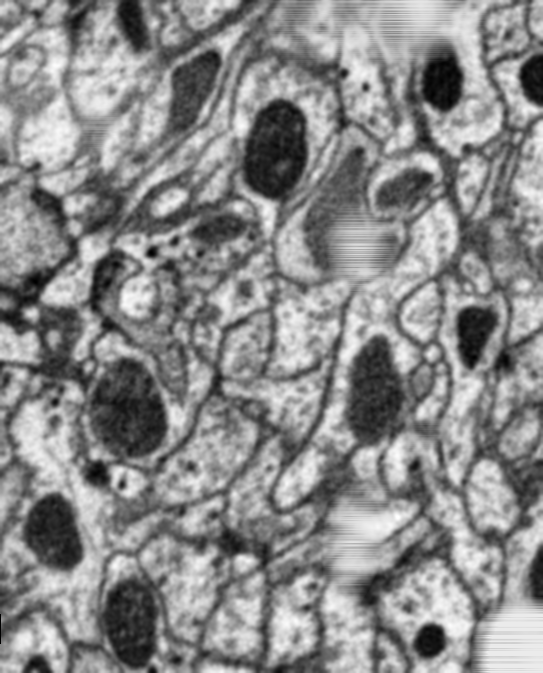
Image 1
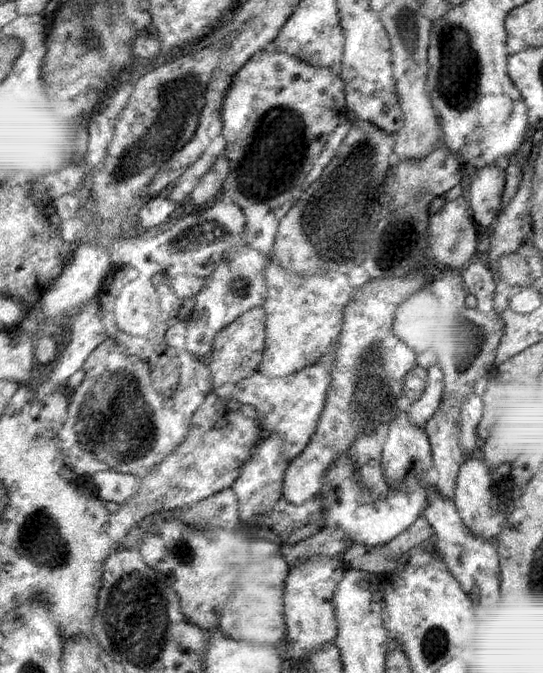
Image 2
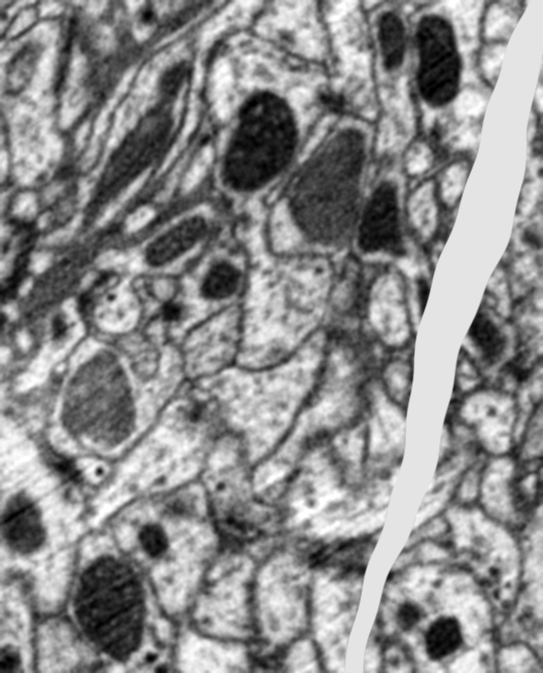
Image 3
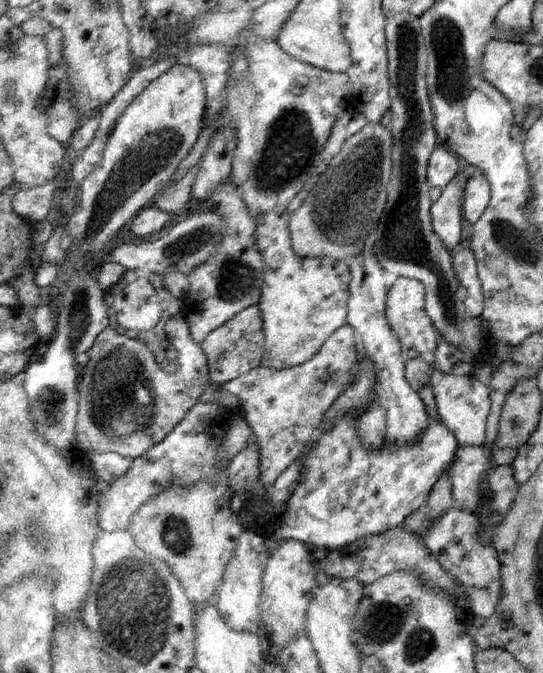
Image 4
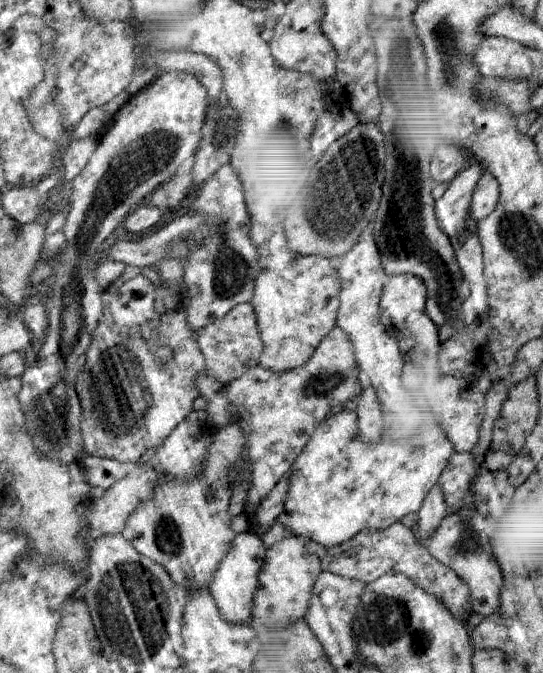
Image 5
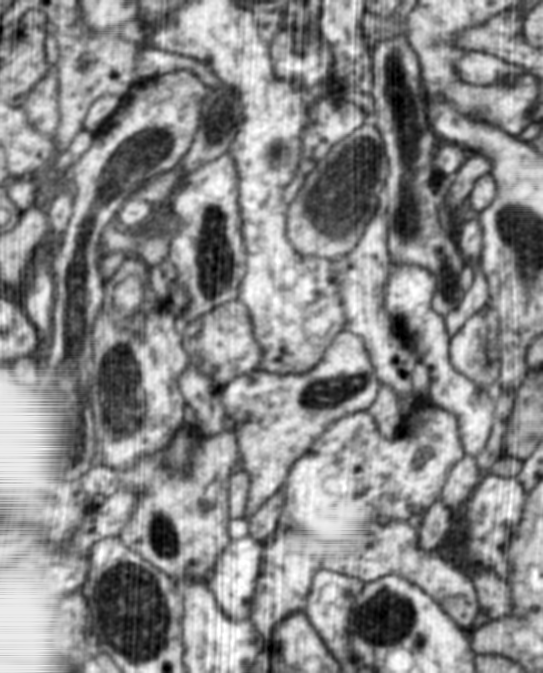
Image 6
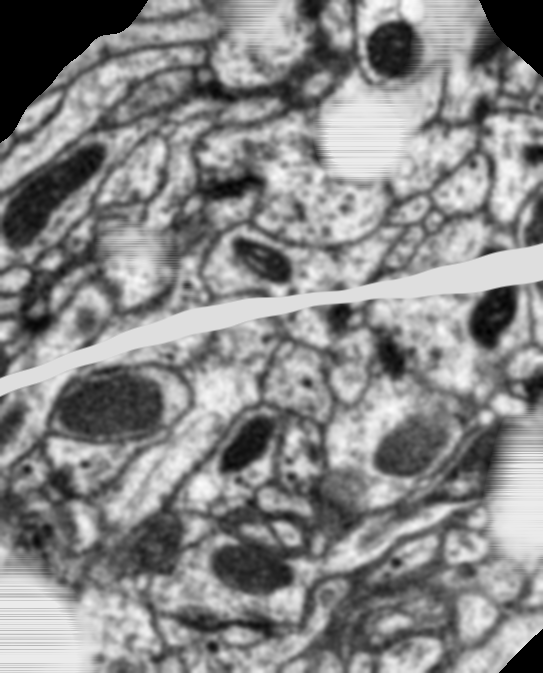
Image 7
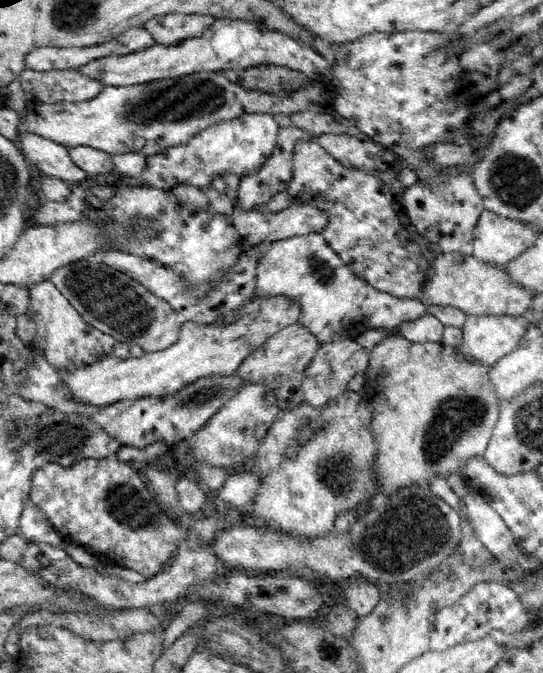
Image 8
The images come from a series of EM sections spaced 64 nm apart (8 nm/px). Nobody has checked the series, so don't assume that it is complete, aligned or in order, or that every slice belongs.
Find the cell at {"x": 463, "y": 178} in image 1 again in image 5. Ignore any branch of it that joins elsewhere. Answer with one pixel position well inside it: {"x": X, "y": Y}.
{"x": 486, "y": 198}

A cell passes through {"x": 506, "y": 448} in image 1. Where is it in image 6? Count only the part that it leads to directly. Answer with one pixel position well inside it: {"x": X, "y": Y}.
{"x": 531, "y": 420}

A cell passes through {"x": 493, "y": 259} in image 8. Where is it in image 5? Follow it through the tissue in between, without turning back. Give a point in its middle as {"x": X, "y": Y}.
{"x": 336, "y": 599}

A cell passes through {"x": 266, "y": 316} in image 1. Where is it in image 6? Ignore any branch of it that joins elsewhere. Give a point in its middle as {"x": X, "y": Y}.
{"x": 221, "y": 346}

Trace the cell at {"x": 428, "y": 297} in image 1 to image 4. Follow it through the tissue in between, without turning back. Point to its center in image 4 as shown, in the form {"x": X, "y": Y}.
{"x": 408, "y": 316}

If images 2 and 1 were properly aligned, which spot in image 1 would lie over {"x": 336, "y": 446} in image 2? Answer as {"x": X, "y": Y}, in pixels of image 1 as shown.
{"x": 335, "y": 448}

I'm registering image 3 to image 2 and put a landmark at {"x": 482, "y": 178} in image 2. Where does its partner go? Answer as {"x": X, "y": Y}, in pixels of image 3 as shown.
{"x": 450, "y": 165}

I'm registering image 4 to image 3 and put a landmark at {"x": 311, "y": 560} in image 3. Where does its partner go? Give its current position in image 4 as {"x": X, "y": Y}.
{"x": 317, "y": 565}

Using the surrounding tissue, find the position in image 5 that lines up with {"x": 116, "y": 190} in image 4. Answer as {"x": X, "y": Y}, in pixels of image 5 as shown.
{"x": 114, "y": 187}

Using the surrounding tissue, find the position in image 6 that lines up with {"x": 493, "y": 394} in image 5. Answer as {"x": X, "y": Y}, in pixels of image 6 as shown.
{"x": 503, "y": 398}

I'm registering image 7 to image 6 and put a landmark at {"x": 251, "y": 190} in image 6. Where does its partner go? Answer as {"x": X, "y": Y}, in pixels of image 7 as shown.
{"x": 185, "y": 459}

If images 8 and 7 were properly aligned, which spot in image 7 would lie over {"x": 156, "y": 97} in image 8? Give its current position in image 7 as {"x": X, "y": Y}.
{"x": 42, "y": 188}

